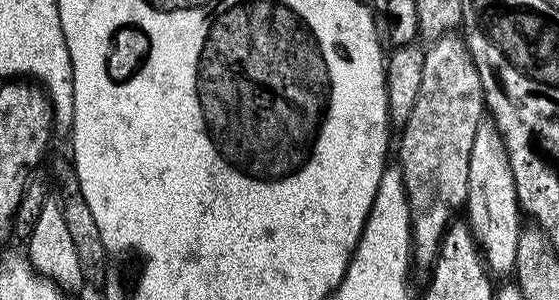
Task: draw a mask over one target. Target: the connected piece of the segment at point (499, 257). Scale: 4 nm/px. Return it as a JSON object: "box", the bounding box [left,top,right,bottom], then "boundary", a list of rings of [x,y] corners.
{"box":[464,121,524,275],"boundary":[[[479,121],[468,160],[468,196],[464,207],[464,218],[487,267],[495,275],[511,273],[514,270],[516,244],[524,228],[521,217],[523,218],[520,213],[518,189],[514,183],[510,157],[502,133],[498,131],[493,121]]]}

